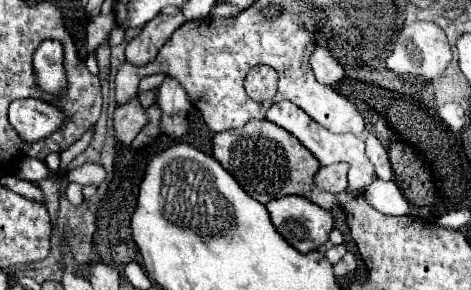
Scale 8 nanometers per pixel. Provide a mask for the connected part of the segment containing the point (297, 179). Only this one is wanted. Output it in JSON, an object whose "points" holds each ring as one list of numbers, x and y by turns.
{"points":[[249,121,241,129,221,131,213,137,213,157,229,171,237,183,257,201,269,203,285,195,303,195,323,209,335,207,335,195,315,187,313,177,321,163,301,147,301,143,285,129,271,121]]}

